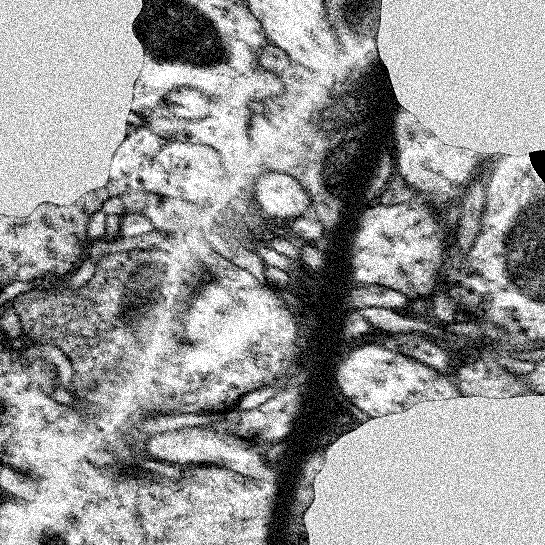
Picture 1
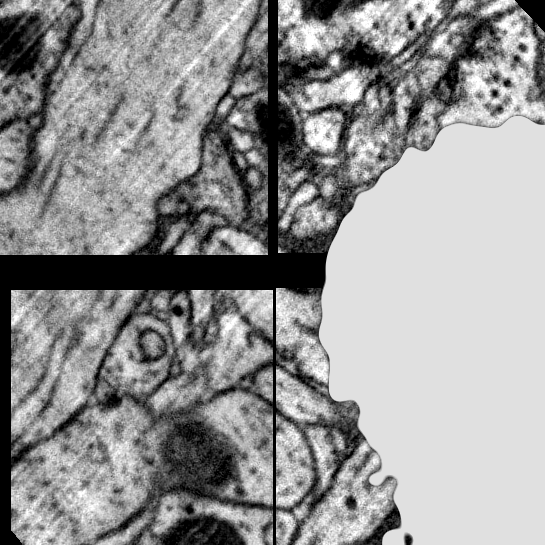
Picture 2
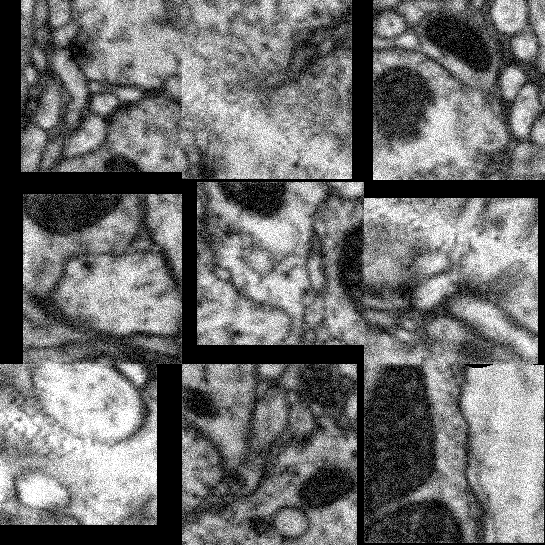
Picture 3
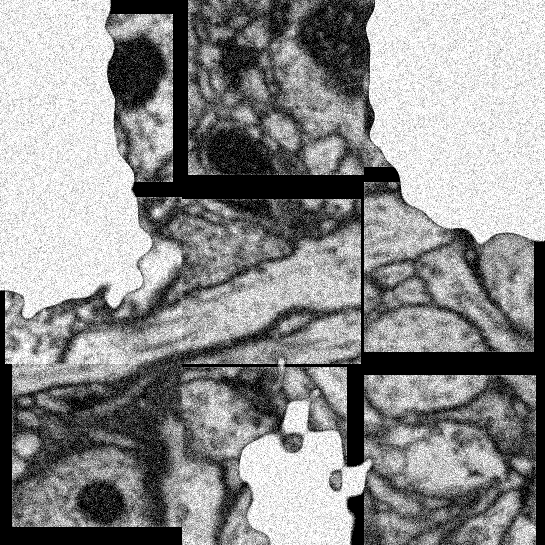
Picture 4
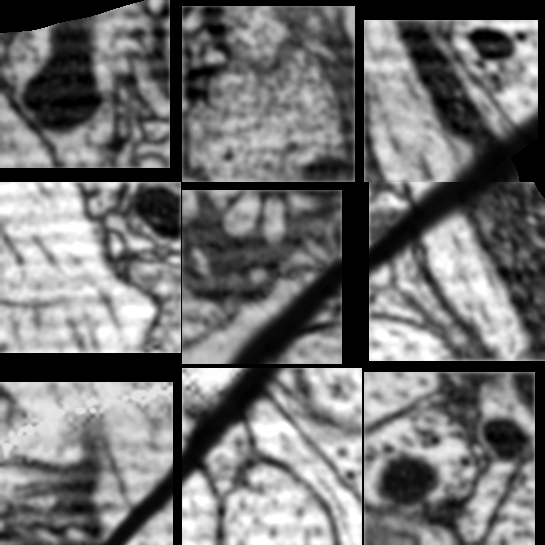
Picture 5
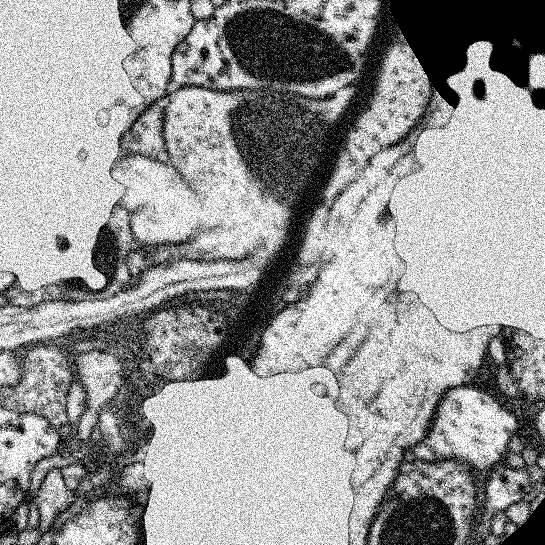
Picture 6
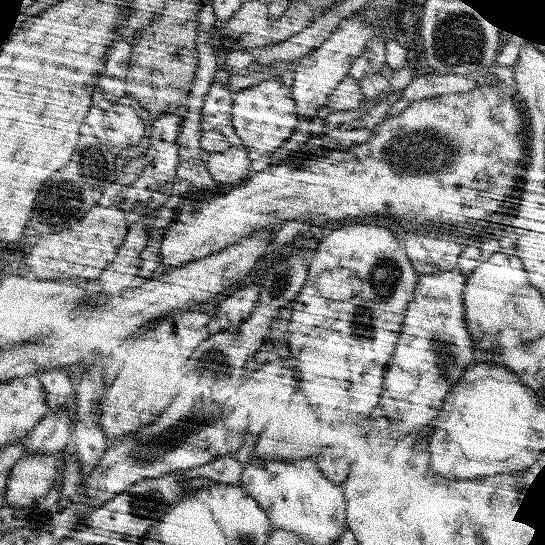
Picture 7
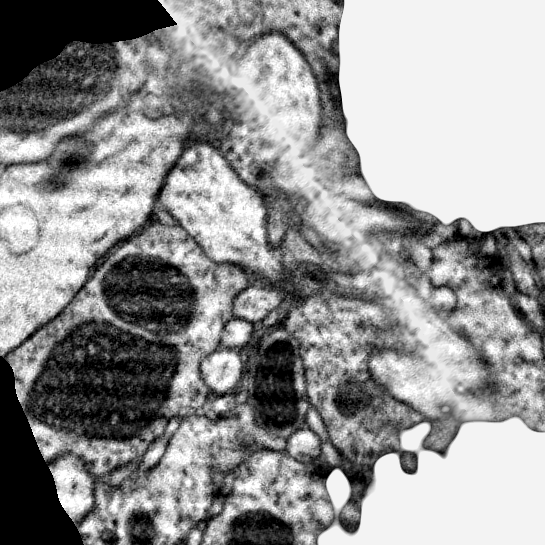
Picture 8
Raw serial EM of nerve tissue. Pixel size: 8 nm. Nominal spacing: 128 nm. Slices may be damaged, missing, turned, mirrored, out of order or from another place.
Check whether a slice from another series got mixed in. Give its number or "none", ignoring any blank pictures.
7

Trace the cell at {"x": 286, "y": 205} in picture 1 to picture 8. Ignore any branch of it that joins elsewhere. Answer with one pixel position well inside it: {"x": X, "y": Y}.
{"x": 221, "y": 370}

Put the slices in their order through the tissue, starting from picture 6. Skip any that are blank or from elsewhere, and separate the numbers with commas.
6, 2, 5, 4, 8, 3, 1

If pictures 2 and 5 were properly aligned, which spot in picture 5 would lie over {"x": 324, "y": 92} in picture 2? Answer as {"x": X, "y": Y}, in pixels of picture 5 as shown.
{"x": 149, "y": 147}

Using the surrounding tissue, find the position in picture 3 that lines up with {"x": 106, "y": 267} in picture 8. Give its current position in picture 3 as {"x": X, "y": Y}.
{"x": 467, "y": 525}

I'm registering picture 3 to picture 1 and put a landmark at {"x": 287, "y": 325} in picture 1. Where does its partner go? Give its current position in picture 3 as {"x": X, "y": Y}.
{"x": 493, "y": 144}

